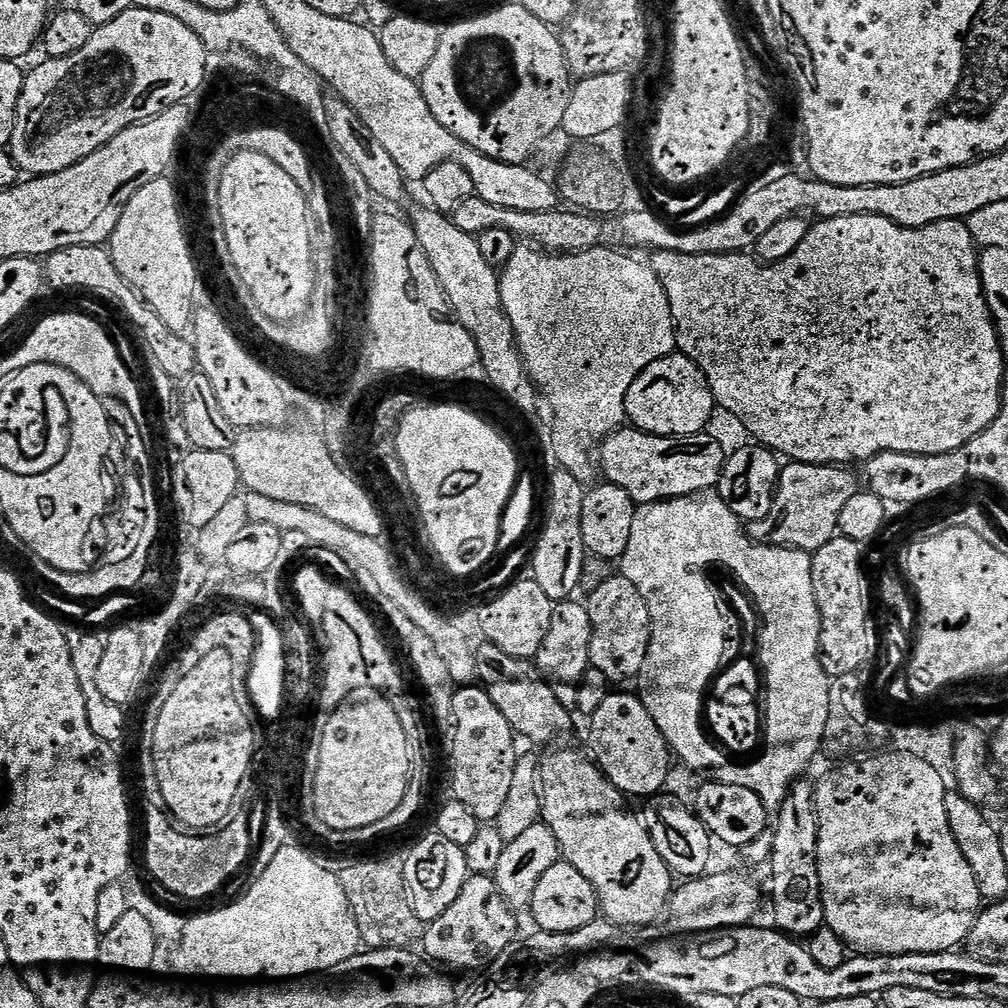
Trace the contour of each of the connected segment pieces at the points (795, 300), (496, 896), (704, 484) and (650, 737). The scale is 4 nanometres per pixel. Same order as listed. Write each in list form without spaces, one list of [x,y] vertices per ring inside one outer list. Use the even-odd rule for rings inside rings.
[[[843,216],[842,218],[830,218],[829,220],[817,219],[809,227],[806,238],[802,238],[798,250],[786,258],[782,258],[777,264],[765,264],[755,255],[743,252],[727,252],[726,254],[678,254],[677,252],[653,251],[650,263],[654,274],[658,274],[658,282],[666,290],[666,298],[670,302],[672,317],[676,323],[676,347],[679,355],[690,357],[693,362],[702,370],[702,374],[708,380],[710,390],[714,394],[717,405],[721,409],[725,408],[732,416],[737,416],[744,423],[744,428],[749,432],[751,439],[755,443],[763,444],[765,448],[772,449],[773,452],[789,461],[797,464],[831,464],[833,466],[856,466],[861,462],[872,460],[883,452],[901,452],[902,454],[914,454],[915,456],[937,456],[938,454],[950,454],[962,446],[966,446],[975,436],[981,436],[983,432],[1000,416],[1002,398],[1004,392],[1004,356],[1005,349],[1000,346],[1000,333],[996,331],[996,322],[992,311],[988,308],[988,303],[984,297],[984,287],[980,281],[980,257],[978,247],[974,238],[971,237],[970,230],[965,221],[947,220],[946,222],[934,222],[930,226],[921,228],[903,228],[890,218],[881,216]]]
[[[469,875],[467,882],[462,886],[462,894],[454,898],[450,910],[446,910],[446,914],[442,914],[425,927],[423,955],[437,965],[487,969],[495,965],[503,957],[500,955],[511,946],[512,939],[516,936],[515,915],[517,916],[517,913],[492,876]]]
[[[621,427],[606,436],[598,449],[600,464],[604,467],[603,479],[614,486],[622,486],[638,506],[715,489],[724,472],[726,451],[708,435],[652,436],[638,428]]]
[[[613,691],[602,706],[594,710],[589,724],[592,724],[588,728],[591,755],[600,771],[619,792],[628,798],[651,798],[663,789],[660,787],[668,780],[668,767],[674,764],[674,756],[639,695],[627,696],[624,692]]]

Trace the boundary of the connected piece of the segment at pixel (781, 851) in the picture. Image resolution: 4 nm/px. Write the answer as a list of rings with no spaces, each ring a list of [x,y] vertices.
[[[797,778],[788,789],[788,796],[778,809],[780,818],[775,819],[776,838],[771,841],[772,896],[776,902],[775,927],[793,938],[811,938],[820,928],[825,927],[824,887],[818,870],[818,818],[816,817],[816,790],[813,781]]]

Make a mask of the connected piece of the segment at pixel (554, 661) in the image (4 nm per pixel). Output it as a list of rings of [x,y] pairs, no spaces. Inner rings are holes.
[[[569,598],[556,604],[554,618],[550,622],[550,634],[546,634],[546,642],[542,642],[542,650],[538,650],[535,665],[540,669],[544,681],[552,685],[558,702],[569,710],[575,709],[578,702],[578,690],[586,670],[590,667],[590,642],[592,641],[592,623],[587,607],[583,603],[575,604]]]

